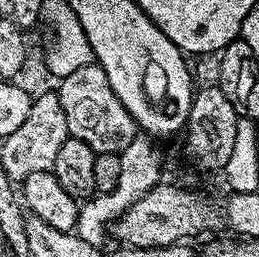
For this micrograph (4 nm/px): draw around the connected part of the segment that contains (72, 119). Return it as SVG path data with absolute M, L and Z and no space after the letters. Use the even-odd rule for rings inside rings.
M88 64L77 68L77 72L69 72L58 83L57 93L61 100L61 108L65 112L68 135L77 140L85 140L89 148L96 154L122 154L125 148L137 136L135 118L117 100L117 92L109 84L105 72L98 64Z

